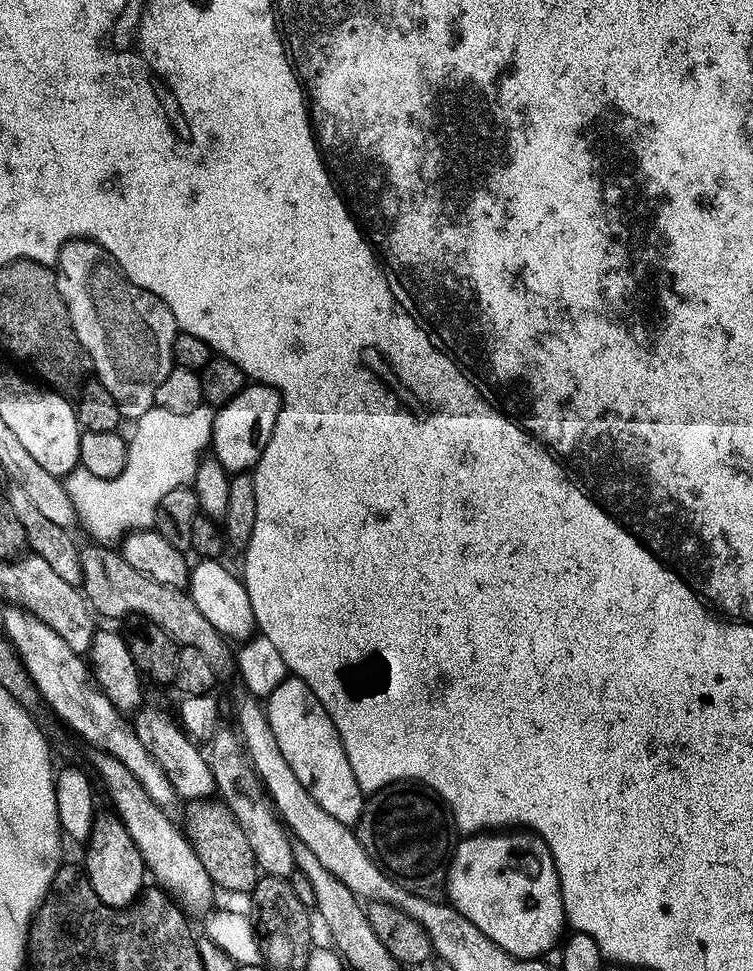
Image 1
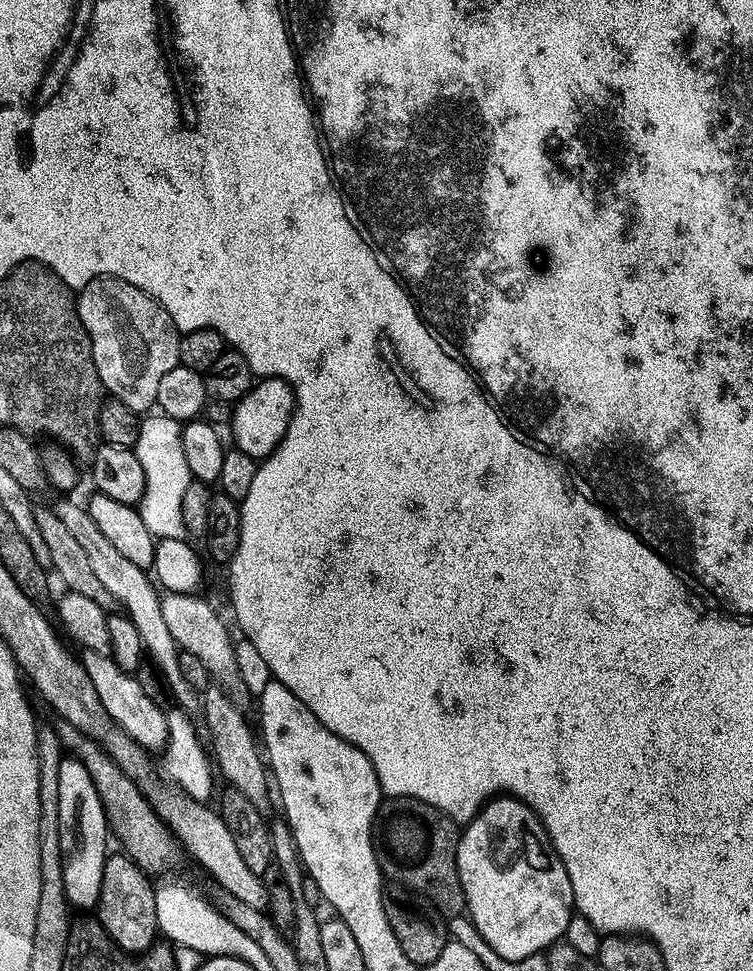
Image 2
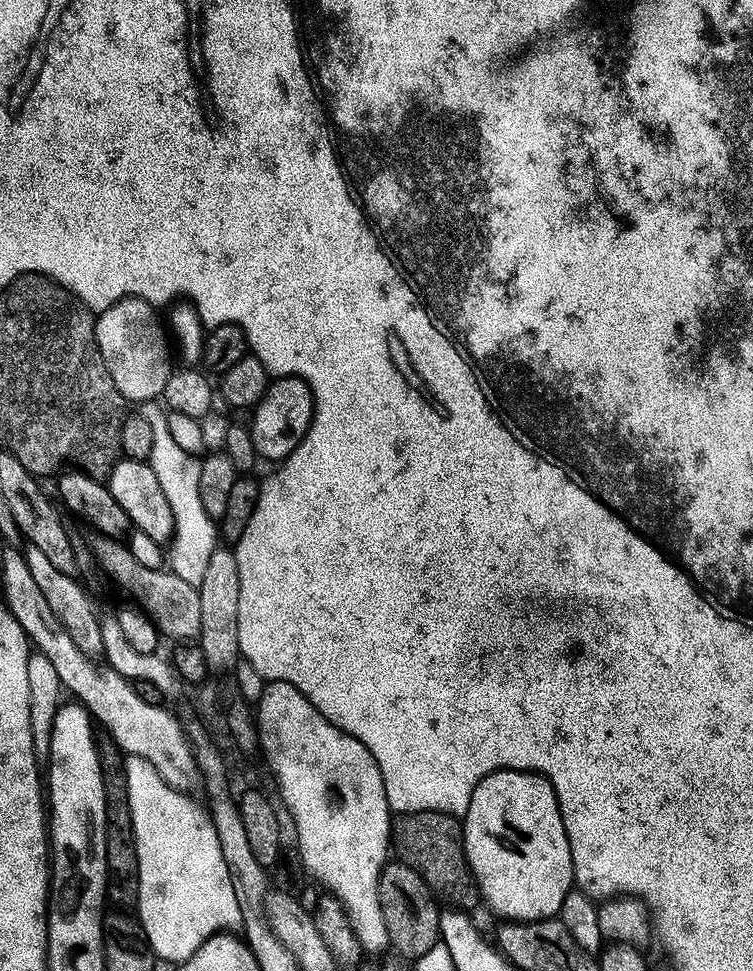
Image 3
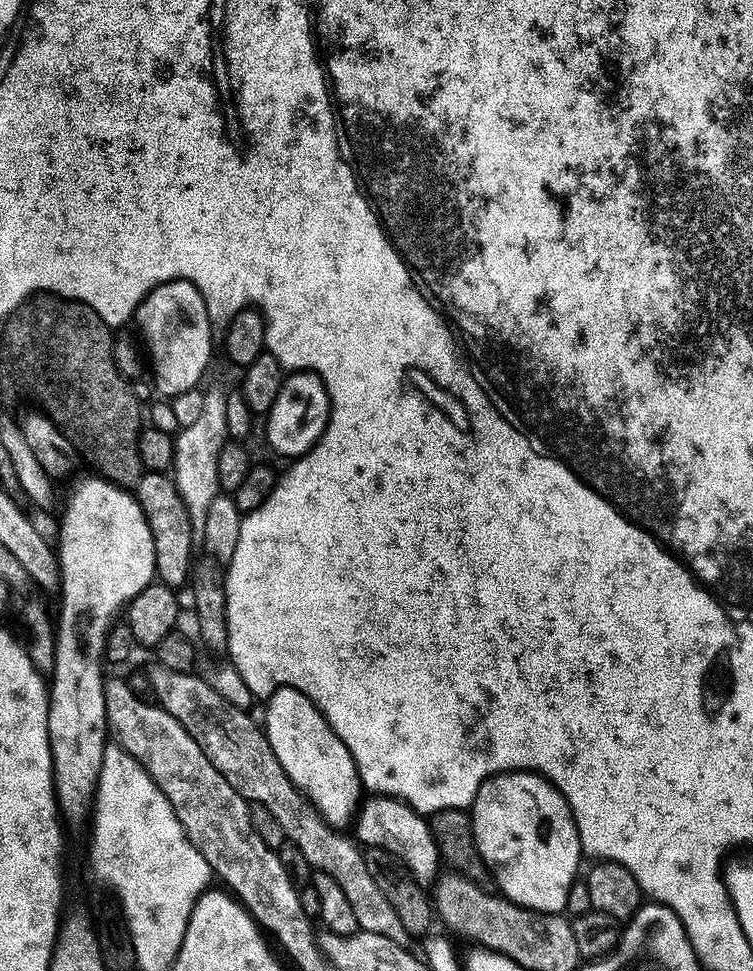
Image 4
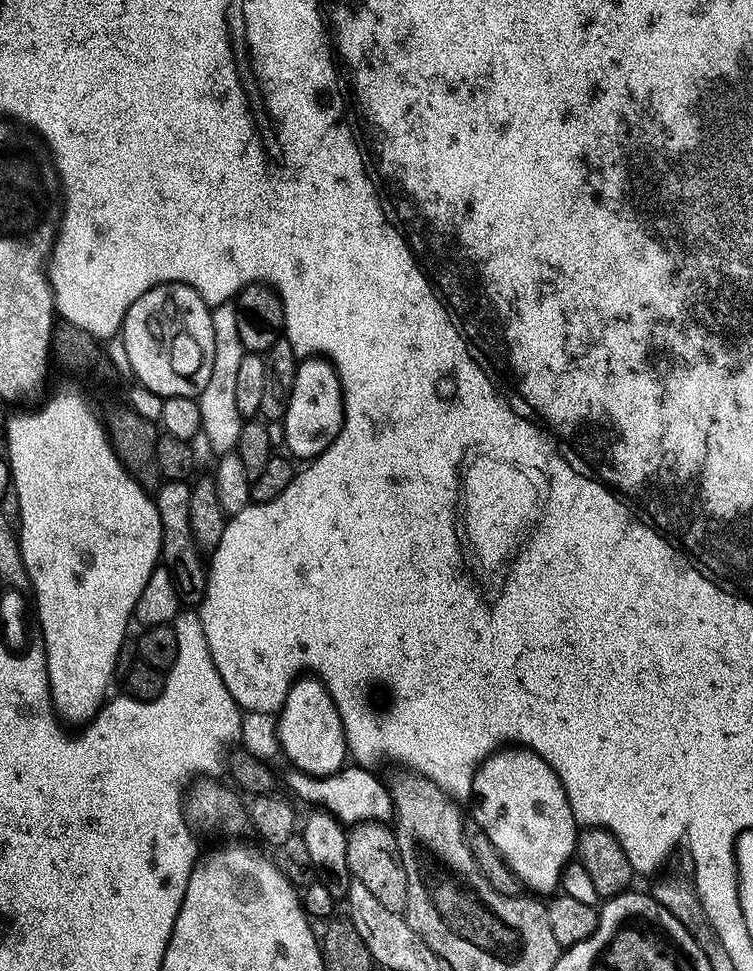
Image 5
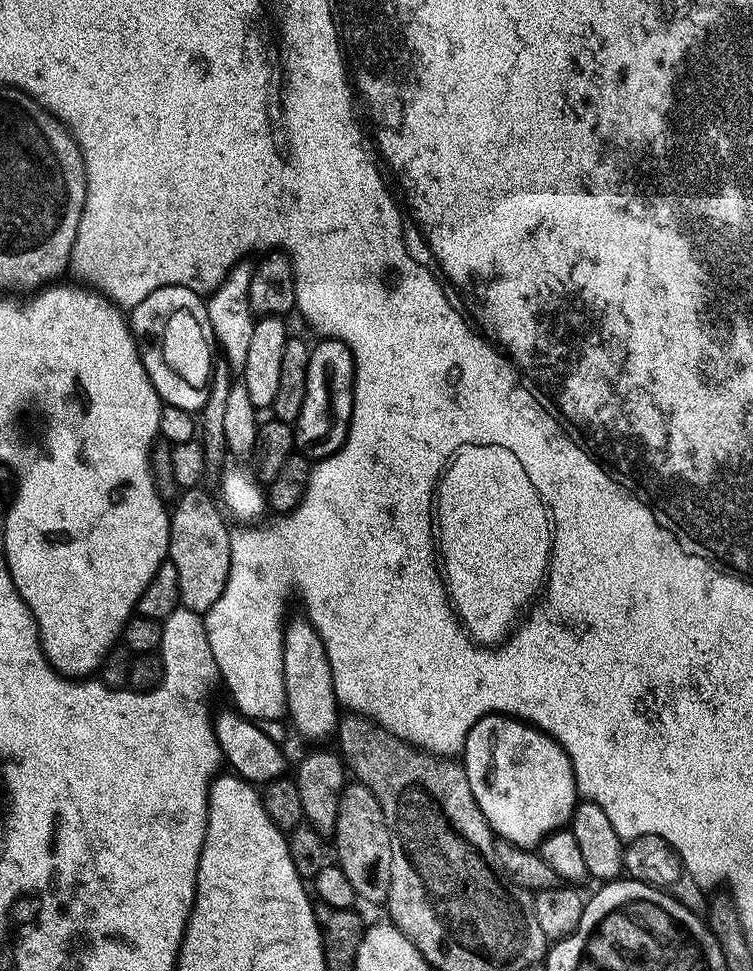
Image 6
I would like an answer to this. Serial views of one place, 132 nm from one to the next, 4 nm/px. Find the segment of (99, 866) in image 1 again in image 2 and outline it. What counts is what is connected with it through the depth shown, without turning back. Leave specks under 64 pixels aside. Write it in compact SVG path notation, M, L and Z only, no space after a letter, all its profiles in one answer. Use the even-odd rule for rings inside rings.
M109 854L102 866L102 890L94 912L106 934L129 954L147 952L158 940L156 888L150 876L125 854Z

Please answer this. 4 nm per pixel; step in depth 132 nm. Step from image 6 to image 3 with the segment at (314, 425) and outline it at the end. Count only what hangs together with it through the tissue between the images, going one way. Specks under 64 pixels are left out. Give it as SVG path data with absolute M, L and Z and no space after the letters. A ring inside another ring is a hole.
M282 376L273 379L266 394L251 409L252 424L250 431L254 450L261 461L276 460L283 462L302 442L306 430L312 421L312 391L306 382L297 376Z

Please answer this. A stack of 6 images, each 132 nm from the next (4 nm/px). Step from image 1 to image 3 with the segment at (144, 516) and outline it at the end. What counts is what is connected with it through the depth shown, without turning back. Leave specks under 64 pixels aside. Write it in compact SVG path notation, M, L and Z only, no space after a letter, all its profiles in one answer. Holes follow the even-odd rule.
M145 403L142 414L146 422L150 422L154 434L154 450L150 457L150 463L154 474L158 474L158 483L162 485L162 494L166 494L166 502L170 502L170 514L174 516L174 534L170 551L166 560L170 563L170 571L178 574L182 582L190 582L190 586L199 588L202 582L202 574L206 574L206 565L210 562L210 554L218 546L217 525L202 510L202 498L198 495L198 470L200 460L195 455L182 450L170 436L167 429L166 412L159 403Z

